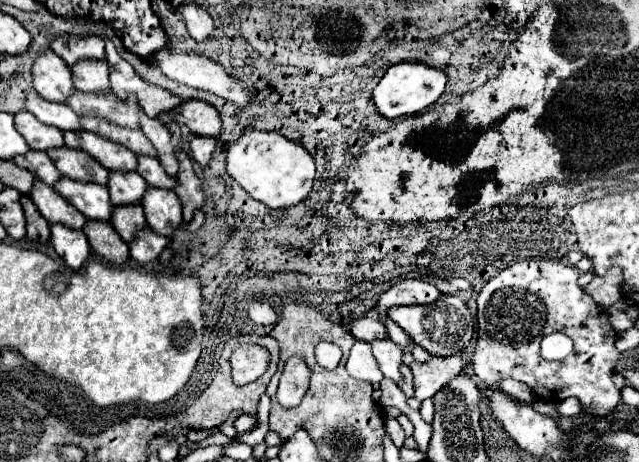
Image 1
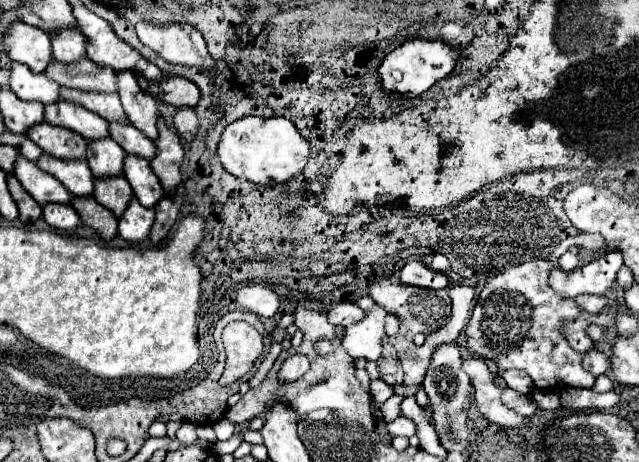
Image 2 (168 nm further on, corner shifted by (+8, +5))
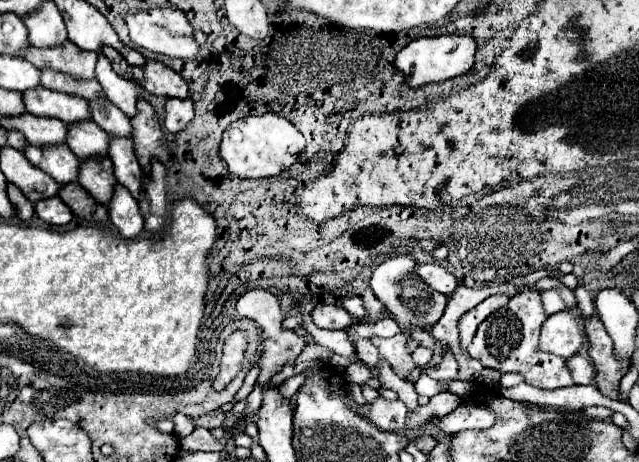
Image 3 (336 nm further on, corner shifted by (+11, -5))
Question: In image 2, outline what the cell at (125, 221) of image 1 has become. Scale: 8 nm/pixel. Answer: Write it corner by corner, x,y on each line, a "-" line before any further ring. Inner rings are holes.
107,178
107,182
95,180
95,200
109,208
117,218
123,214
131,198
133,190
125,178

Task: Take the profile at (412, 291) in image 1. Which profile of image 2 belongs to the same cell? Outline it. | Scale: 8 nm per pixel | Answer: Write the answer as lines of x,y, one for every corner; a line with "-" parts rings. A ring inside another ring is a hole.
419,260
407,262
399,272
399,280
403,284
421,286
421,288
447,288
449,286
449,280
443,272
435,272

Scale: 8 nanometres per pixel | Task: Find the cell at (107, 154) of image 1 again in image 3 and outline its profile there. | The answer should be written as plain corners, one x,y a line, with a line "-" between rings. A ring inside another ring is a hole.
36,88
36,92
24,94
24,104
30,114
42,118
58,118
64,124
78,124
92,118
90,106
78,96
60,96
60,92
48,92

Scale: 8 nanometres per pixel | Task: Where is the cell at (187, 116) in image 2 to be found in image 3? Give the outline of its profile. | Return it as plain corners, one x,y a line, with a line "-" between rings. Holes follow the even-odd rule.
166,100
166,118
164,118
164,126
170,134
178,134
182,132
188,122
194,118
194,108
192,108
192,100

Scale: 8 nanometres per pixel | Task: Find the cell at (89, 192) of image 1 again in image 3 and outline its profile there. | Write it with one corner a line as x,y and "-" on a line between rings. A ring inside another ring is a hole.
40,148
24,150
24,156
42,172
52,176
60,186
72,184
78,180
80,160
72,156
70,148
48,148
48,152
40,152

